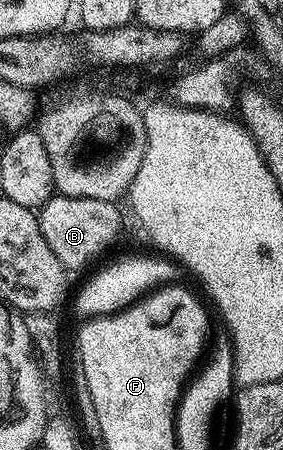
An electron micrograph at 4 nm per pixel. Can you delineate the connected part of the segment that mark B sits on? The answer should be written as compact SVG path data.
M54 194L39 208L42 238L46 238L46 246L54 250L54 258L58 258L66 270L86 267L115 242L120 232L120 212L116 207L110 200Z

